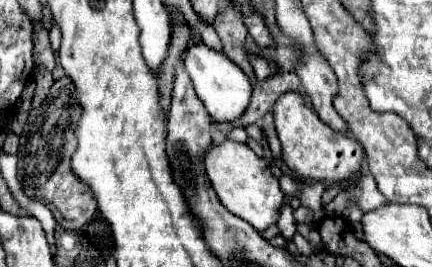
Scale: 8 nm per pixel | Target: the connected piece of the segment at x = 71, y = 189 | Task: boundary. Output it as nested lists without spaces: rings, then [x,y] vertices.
[[[62,77],[54,81],[46,101],[32,109],[30,119],[20,135],[18,147],[18,167],[22,167],[22,191],[30,199],[44,203],[52,211],[58,225],[62,225],[68,231],[82,229],[98,209],[96,199],[92,199],[88,187],[78,183],[70,169],[70,157],[76,151],[74,129],[78,117],[80,107],[76,103],[76,89],[72,87],[72,81],[68,77]]]

